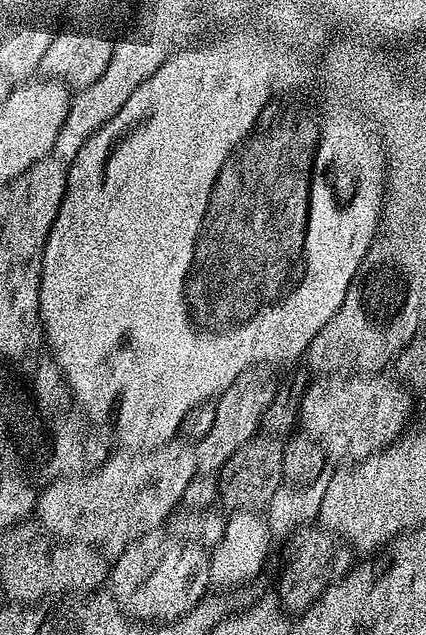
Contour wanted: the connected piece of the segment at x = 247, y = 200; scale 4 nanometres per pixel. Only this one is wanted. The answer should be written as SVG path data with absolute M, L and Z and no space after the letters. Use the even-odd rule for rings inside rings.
M254 32L255 34L229 33L211 36L201 43L190 45L176 55L172 55L168 59L168 63L162 64L156 70L156 75L144 79L144 83L140 83L140 87L136 87L136 91L132 91L128 103L124 103L124 107L120 107L120 111L116 111L116 115L112 115L112 119L108 123L104 123L104 127L100 127L100 131L96 131L92 135L92 139L88 139L88 143L84 143L84 147L80 147L76 159L68 162L64 199L60 203L56 223L52 223L52 231L48 235L44 247L42 278L40 279L40 319L42 320L42 330L46 332L46 346L53 353L54 362L57 363L58 370L61 371L67 387L70 388L70 394L78 402L78 407L82 410L83 415L90 420L90 424L98 430L103 438L109 439L111 442L114 440L118 444L115 446L126 451L155 449L175 440L178 437L178 428L184 415L188 415L188 411L192 411L192 407L218 398L225 389L232 387L232 382L236 380L236 375L240 375L240 371L248 371L254 365L279 367L278 365L284 364L285 361L294 361L297 357L299 360L312 343L316 331L320 331L320 327L324 327L324 323L328 323L328 319L332 319L332 315L336 315L340 303L344 303L344 295L372 243L378 220L382 214L382 198L386 195L386 156L382 154L382 142L379 141L377 132L351 106L327 92L323 82L316 76L315 70L313 73L302 62L305 60L299 54L287 51L279 42L269 36L259 35L257 32Z

